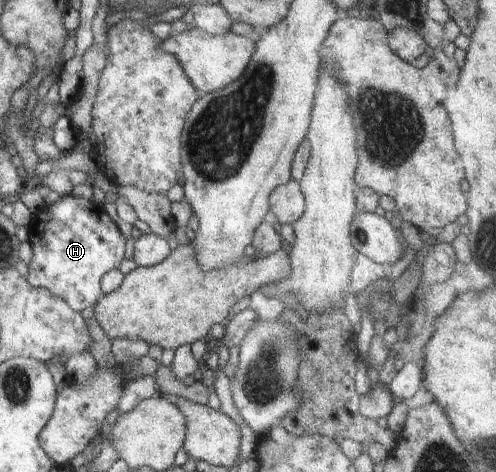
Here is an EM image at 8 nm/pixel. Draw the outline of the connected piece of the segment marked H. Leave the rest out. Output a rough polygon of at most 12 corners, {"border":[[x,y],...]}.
{"border":[[71,193],[32,214],[28,282],[79,313],[126,240]]}

